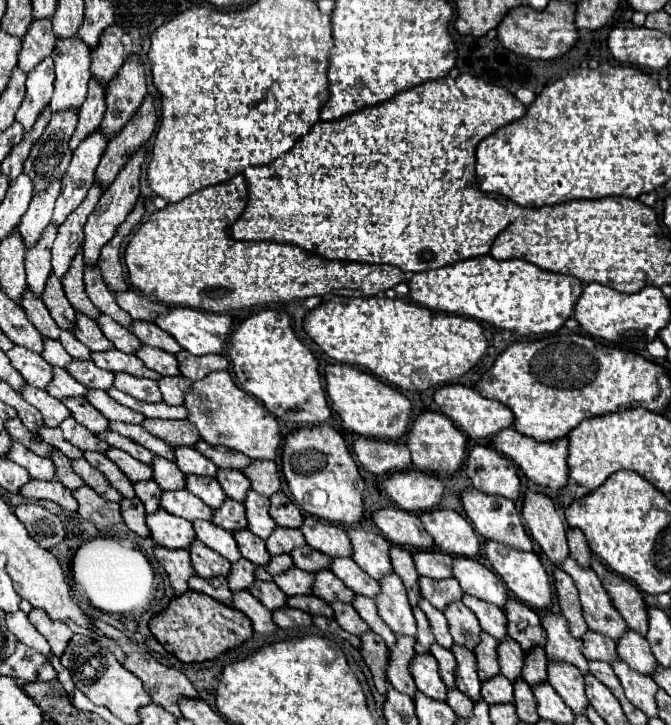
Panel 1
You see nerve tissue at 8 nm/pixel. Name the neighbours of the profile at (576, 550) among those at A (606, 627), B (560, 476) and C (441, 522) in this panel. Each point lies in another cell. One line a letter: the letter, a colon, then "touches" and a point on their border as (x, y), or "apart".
A: touches (577, 563)
B: apart
C: apart

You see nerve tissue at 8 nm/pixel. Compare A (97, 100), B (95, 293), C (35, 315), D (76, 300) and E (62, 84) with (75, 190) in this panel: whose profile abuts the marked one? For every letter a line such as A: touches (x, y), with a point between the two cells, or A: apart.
A: touches (85, 138)
B: apart
C: apart
D: apart
E: apart

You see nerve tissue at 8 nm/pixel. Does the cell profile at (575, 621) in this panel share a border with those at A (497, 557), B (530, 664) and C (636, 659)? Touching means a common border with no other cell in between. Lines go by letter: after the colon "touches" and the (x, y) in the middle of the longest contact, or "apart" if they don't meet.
A: touches (551, 582)
B: apart
C: apart

